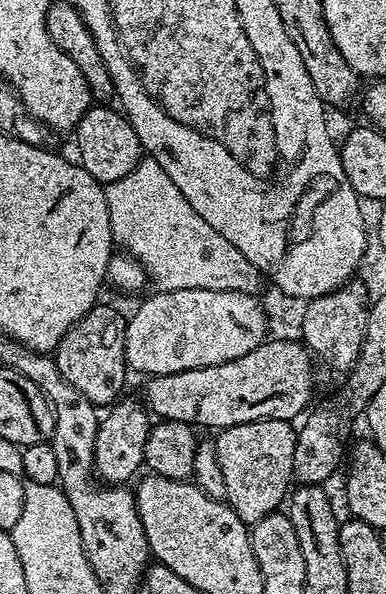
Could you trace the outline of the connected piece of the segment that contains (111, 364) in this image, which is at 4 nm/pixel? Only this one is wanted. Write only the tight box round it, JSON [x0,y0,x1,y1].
[54,305,130,409]

